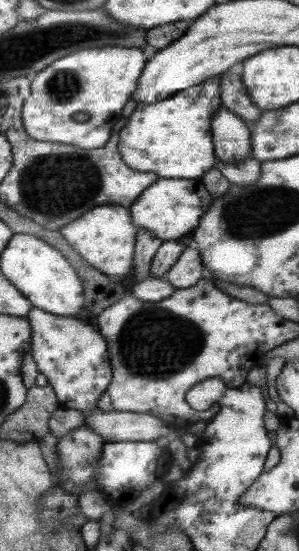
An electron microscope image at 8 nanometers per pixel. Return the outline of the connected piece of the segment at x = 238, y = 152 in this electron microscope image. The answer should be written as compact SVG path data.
M222 106L212 114L212 133L217 160L226 164L236 164L251 158L251 126L238 114Z

